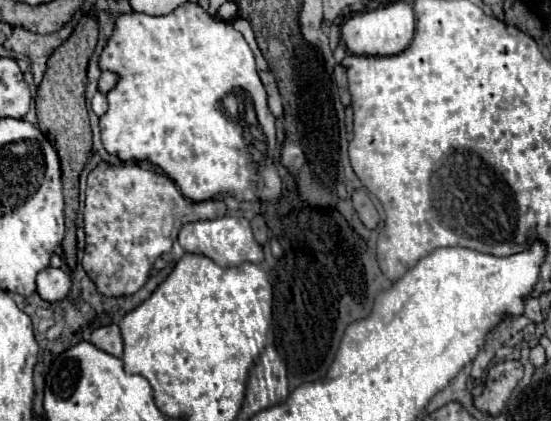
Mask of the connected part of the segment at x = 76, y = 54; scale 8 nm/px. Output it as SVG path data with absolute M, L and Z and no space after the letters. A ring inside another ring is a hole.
M81 17L71 37L49 59L45 77L35 97L39 129L43 131L43 135L47 135L61 161L61 183L65 193L63 253L69 269L75 269L77 265L75 219L79 209L79 175L91 157L91 127L89 127L87 105L85 105L85 85L87 85L87 63L95 51L95 45L97 45L97 21L93 17Z

